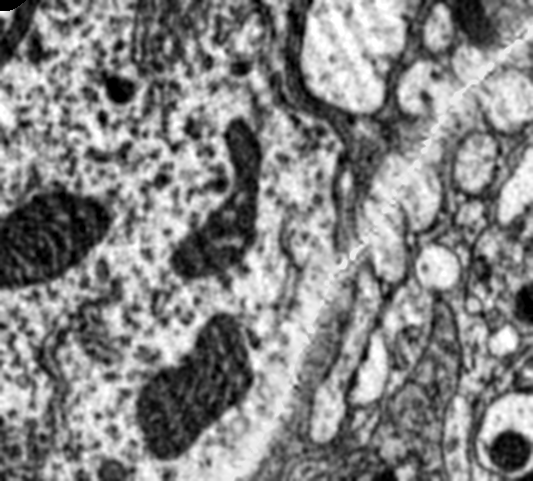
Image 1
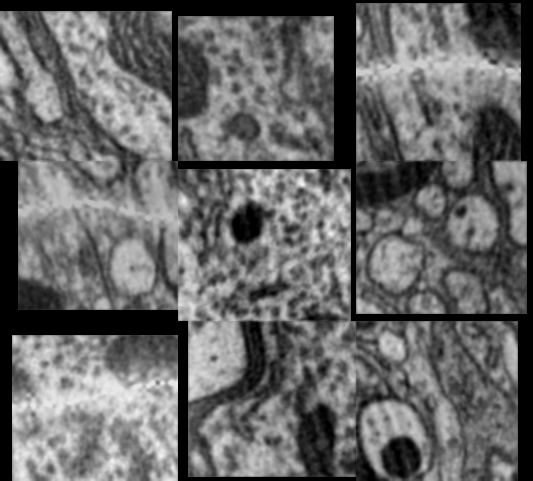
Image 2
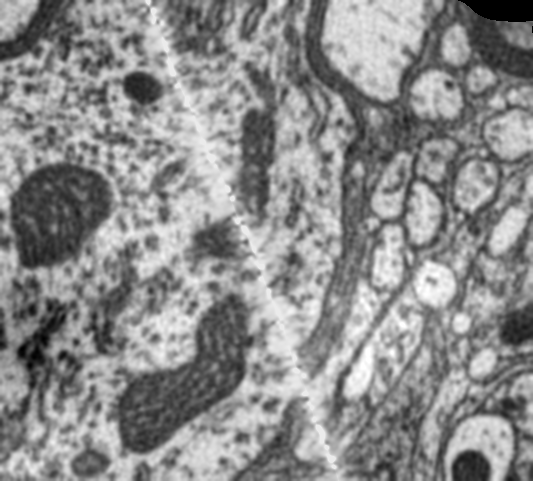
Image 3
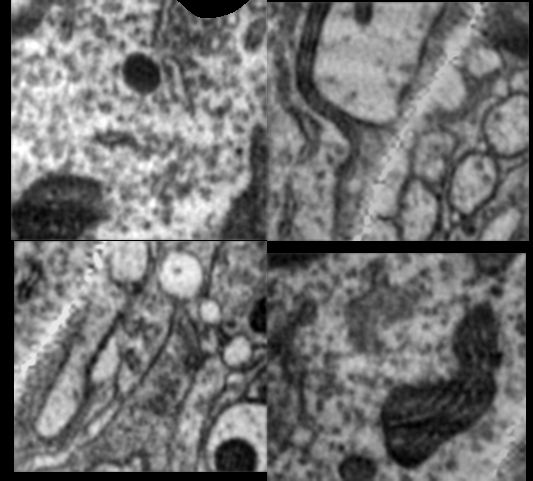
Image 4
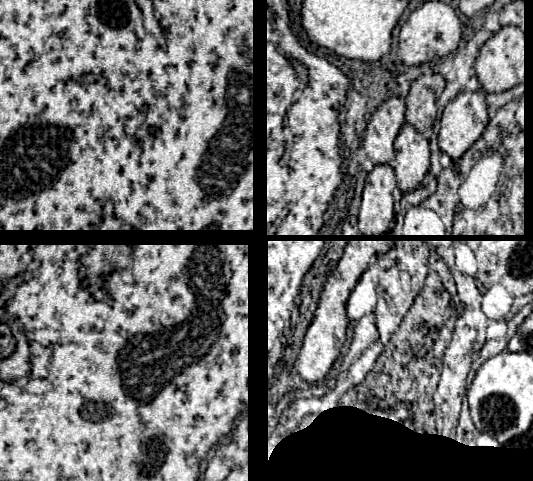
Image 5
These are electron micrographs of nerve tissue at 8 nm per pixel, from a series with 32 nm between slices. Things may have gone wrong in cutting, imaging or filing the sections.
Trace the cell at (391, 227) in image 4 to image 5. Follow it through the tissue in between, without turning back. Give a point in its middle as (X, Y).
(377, 210)

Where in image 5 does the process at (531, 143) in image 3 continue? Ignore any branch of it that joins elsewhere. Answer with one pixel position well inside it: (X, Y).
(504, 62)

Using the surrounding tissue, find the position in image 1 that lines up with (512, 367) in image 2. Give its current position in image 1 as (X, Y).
(381, 372)

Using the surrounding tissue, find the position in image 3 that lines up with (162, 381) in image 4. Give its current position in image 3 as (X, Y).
(410, 393)

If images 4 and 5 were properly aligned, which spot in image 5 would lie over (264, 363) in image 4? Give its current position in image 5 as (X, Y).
(524, 313)

